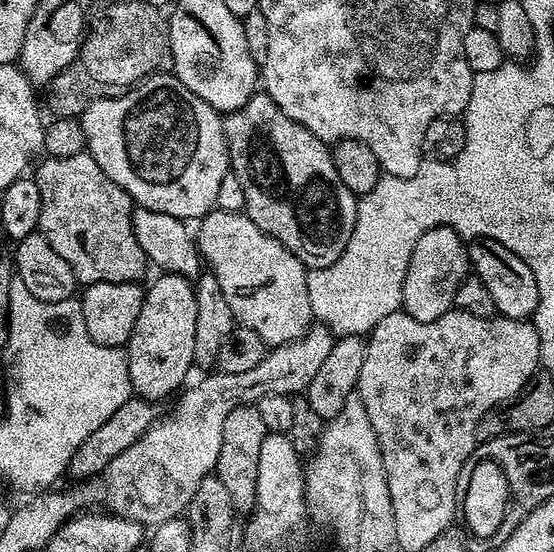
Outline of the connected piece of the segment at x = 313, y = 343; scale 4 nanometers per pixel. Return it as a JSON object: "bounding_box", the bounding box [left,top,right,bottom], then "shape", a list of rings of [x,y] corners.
{"bounding_box":[103,324,334,528],"shape":[[[313,324],[295,341],[272,347],[247,372],[213,372],[210,378],[182,389],[173,411],[162,422],[154,421],[153,427],[139,436],[131,448],[119,452],[107,464],[103,481],[108,509],[119,518],[130,518],[149,528],[182,517],[189,509],[191,496],[195,496],[195,488],[199,488],[199,480],[217,469],[219,444],[223,444],[223,420],[227,420],[227,415],[240,406],[256,404],[268,394],[304,395],[334,341],[333,331]]]}

